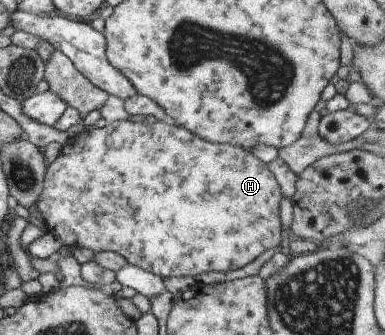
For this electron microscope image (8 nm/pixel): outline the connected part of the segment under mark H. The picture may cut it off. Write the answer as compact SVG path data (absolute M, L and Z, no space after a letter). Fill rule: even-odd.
M151 118L144 119L141 122L129 122L129 120L121 120L106 123L107 124L105 124L103 128L89 127L84 129L81 134L77 134L77 136L66 138L65 143L61 146L61 150L59 150L59 154L57 154L57 158L51 162L47 168L47 171L45 172L45 176L43 176L43 186L41 186L41 194L39 194L39 200L37 200L36 208L43 218L47 232L50 233L61 245L67 246L71 249L75 247L86 248L87 250L91 250L93 252L111 251L119 254L119 256L121 256L121 258L127 262L127 265L135 266L141 270L145 270L145 272L151 272L151 274L155 274L155 276L159 276L161 279L184 276L193 277L195 275L211 271L227 272L229 270L236 270L247 265L247 263L251 262L252 260L255 260L255 258L257 258L261 252L265 252L265 250L269 250L269 248L277 250L283 247L285 242L285 233L281 227L281 220L279 217L279 206L280 201L282 200L279 186L273 177L273 174L269 172L269 168L267 168L266 164L257 160L257 158L255 158L255 156L253 156L249 150L243 150L243 148L239 148L239 146L231 146L231 144L213 144L213 142L205 142L203 138L193 136L193 134L189 133L189 130L185 130L185 128L179 127L170 121L163 122Z

